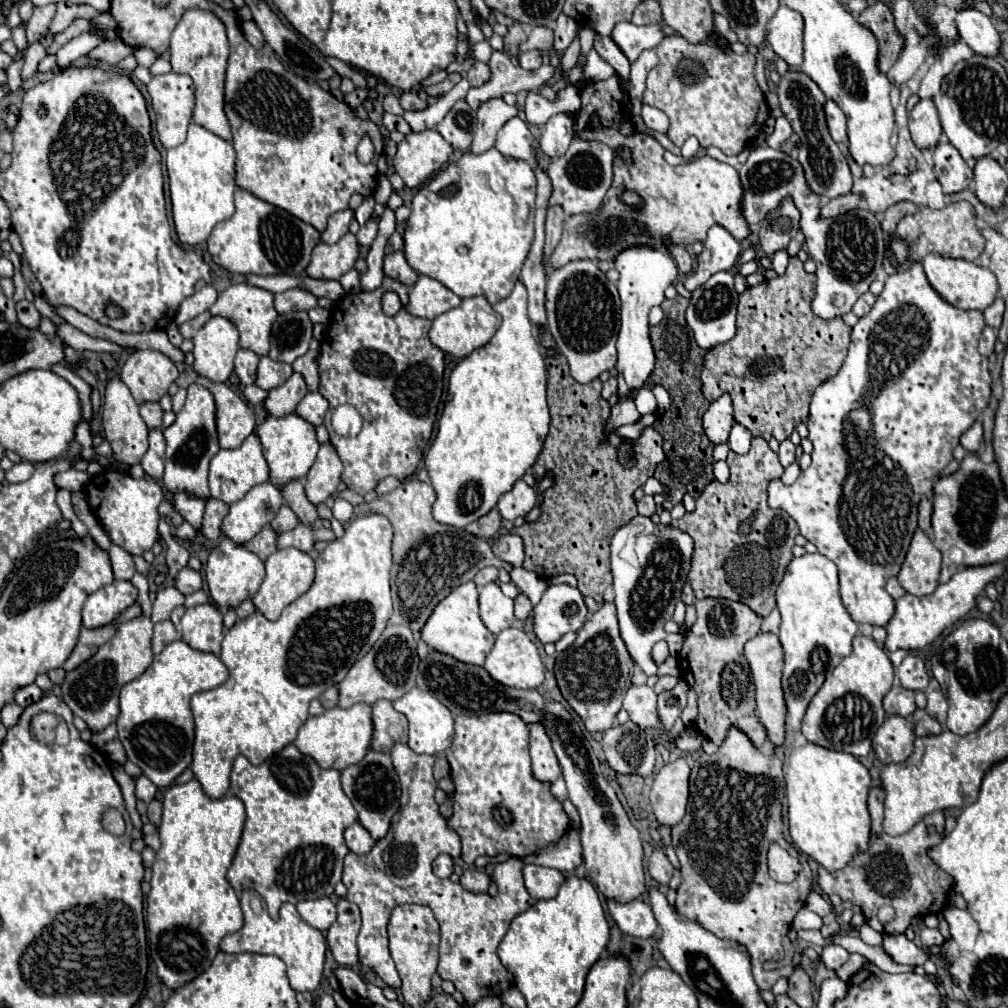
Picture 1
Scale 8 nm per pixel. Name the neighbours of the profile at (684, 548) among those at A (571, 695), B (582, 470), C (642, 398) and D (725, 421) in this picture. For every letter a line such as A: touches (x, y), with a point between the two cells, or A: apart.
A: touches (620, 634)
B: touches (609, 546)
C: apart
D: apart

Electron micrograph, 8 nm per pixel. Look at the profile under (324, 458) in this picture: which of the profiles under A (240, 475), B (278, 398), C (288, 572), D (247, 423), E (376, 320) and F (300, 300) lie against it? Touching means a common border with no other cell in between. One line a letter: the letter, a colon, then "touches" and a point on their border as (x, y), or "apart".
A: apart
B: apart
C: apart
D: apart
E: touches (339, 458)
F: apart

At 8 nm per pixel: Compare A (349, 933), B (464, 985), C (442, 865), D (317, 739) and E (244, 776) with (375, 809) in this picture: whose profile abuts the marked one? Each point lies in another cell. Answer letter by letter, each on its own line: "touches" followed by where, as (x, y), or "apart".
A: apart
B: touches (399, 796)
C: apart
D: touches (357, 762)
E: touches (348, 797)

